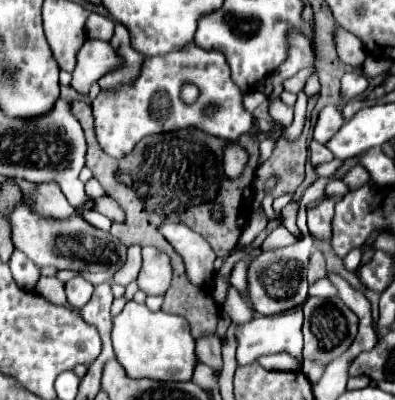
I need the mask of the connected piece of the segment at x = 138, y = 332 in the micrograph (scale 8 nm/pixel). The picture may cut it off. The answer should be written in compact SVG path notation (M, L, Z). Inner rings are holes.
M134 300L124 306L124 310L114 318L114 330L112 330L112 344L118 362L124 366L128 376L132 378L150 378L158 382L188 382L194 376L194 368L198 364L198 358L194 354L194 338L190 334L188 322L180 316L166 314L166 312L152 312L146 304L136 304Z

